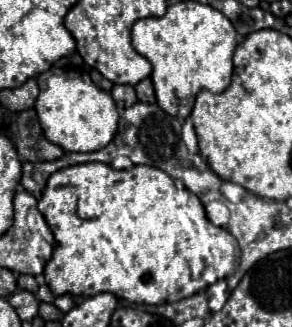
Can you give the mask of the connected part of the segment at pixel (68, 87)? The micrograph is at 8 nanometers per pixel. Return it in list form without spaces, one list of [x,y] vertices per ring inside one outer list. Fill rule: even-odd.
[[[50,69],[38,75],[40,95],[36,99],[36,113],[44,135],[64,151],[88,153],[106,147],[118,129],[118,111],[108,91],[96,87],[86,69]]]

